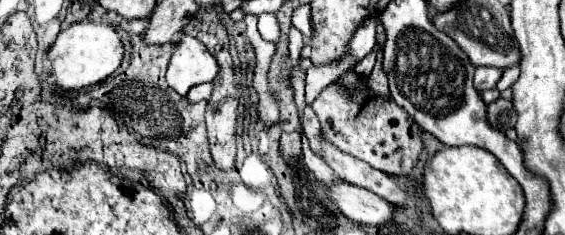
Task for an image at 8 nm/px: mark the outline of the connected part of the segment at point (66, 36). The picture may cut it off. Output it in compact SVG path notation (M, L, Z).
M90 20L76 22L58 34L54 46L48 50L50 80L56 88L70 92L84 86L94 86L106 80L122 62L122 44L114 26L94 24Z

